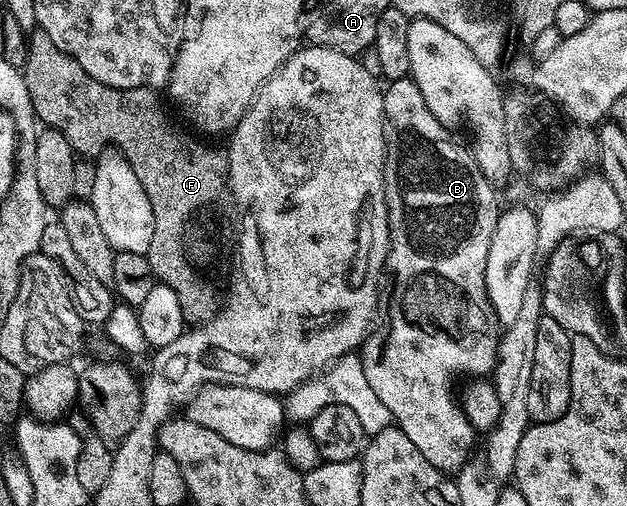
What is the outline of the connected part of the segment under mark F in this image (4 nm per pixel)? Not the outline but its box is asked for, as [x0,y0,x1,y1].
[24,30,236,322]

